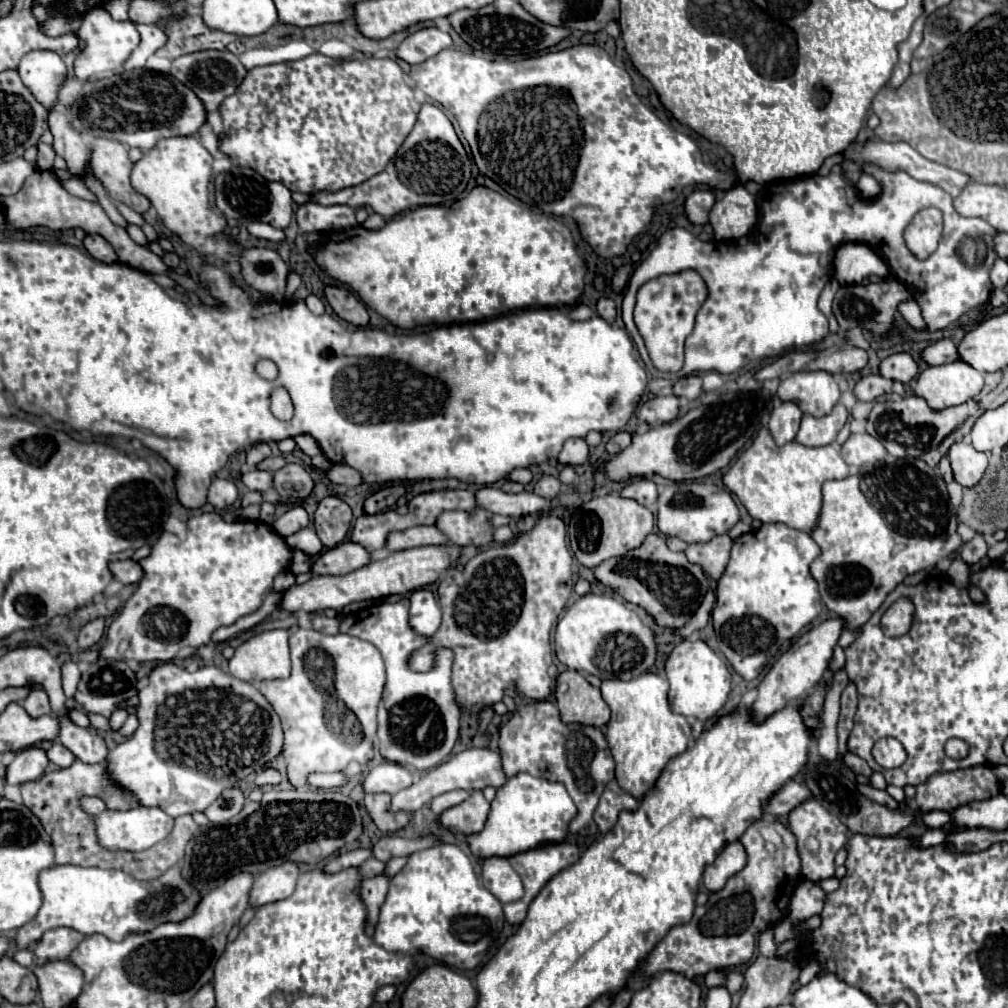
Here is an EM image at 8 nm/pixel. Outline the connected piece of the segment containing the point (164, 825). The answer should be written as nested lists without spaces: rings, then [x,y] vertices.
[[[85,797],[83,809],[89,815],[93,815],[95,823],[97,823],[99,843],[111,851],[117,851],[117,849],[143,851],[143,849],[149,849],[155,843],[163,841],[173,829],[173,819],[163,809],[157,809],[157,807],[137,807],[137,809],[129,809],[129,811],[111,811],[105,807],[105,803],[101,799]]]

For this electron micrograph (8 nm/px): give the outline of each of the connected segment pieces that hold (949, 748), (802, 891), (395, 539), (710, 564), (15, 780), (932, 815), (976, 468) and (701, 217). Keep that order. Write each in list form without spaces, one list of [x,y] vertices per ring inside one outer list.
[[[949,739],[945,743],[945,753],[951,757],[951,759],[963,759],[967,753],[969,753],[969,745],[963,741],[963,739]]]
[[[803,879],[801,885],[797,885],[797,889],[793,893],[793,901],[789,905],[787,917],[793,923],[805,921],[805,919],[821,913],[823,901],[825,901],[825,891],[821,887],[817,887],[815,883]]]
[[[409,527],[397,533],[389,533],[385,547],[389,551],[405,551],[411,547],[421,547],[421,545],[445,545],[447,539],[445,535],[435,527]]]
[[[719,535],[707,543],[693,543],[685,549],[685,555],[689,563],[697,563],[705,569],[705,575],[719,579],[725,571],[725,565],[729,561],[729,551],[731,551],[731,537],[729,535]]]
[[[27,747],[17,751],[15,761],[7,767],[5,781],[11,785],[21,785],[25,781],[35,781],[49,769],[47,753],[41,747]]]
[[[932,811],[928,813],[921,813],[920,817],[923,823],[929,828],[940,828],[948,825],[952,820],[951,814],[947,811]]]
[[[969,441],[953,443],[949,449],[949,459],[955,481],[963,487],[973,487],[987,467],[987,455],[975,451]]]
[[[711,189],[693,191],[685,203],[685,211],[687,211],[687,217],[691,219],[691,223],[705,225],[713,203],[715,203],[715,193]]]

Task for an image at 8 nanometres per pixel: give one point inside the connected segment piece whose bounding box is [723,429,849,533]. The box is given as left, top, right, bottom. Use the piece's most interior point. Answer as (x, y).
(783, 484)

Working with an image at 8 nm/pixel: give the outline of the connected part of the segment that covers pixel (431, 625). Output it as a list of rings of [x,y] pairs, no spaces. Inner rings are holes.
[[[417,589],[411,593],[411,609],[409,609],[409,625],[415,633],[423,637],[431,637],[441,625],[441,609],[437,599],[427,589]]]

